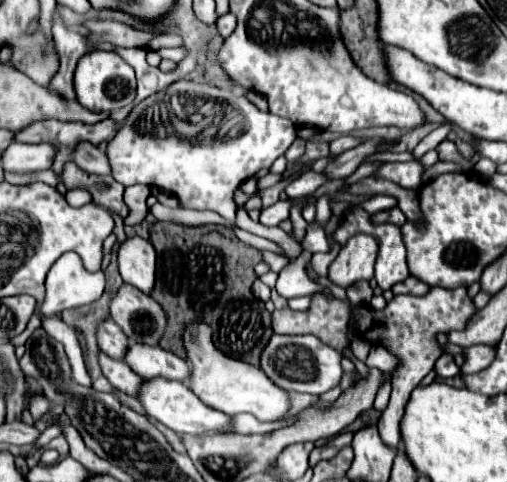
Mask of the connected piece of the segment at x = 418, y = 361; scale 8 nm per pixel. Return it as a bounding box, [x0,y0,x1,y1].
[350,287,474,447]

